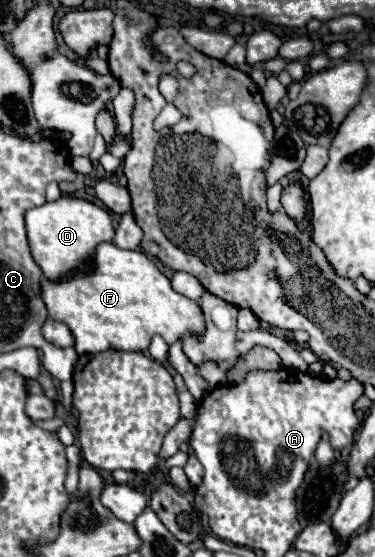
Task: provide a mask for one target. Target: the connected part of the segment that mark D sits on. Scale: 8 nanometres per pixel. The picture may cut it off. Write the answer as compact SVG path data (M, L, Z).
M61 196L55 202L29 210L25 222L33 260L39 264L49 282L59 282L77 270L91 270L95 248L101 242L111 242L115 234L107 210L71 196Z

